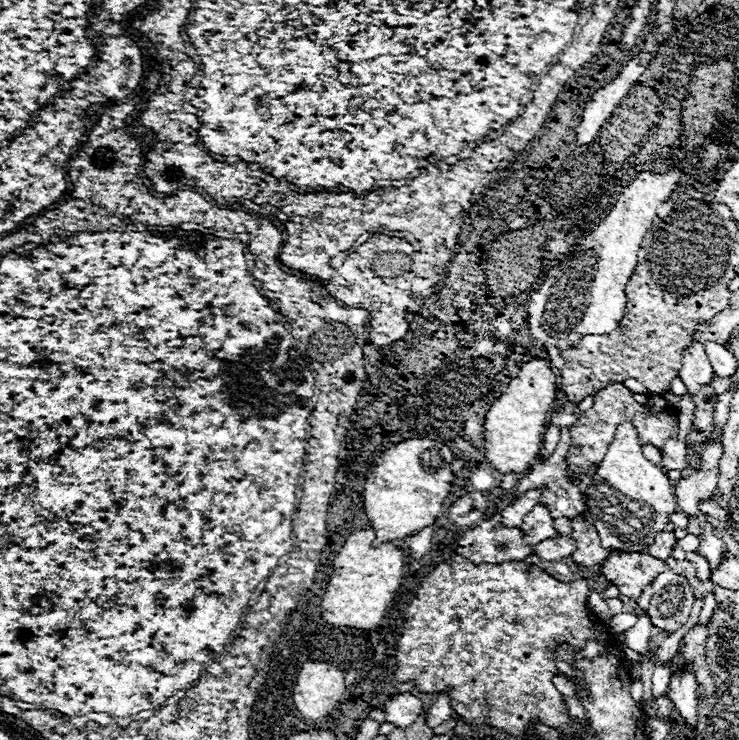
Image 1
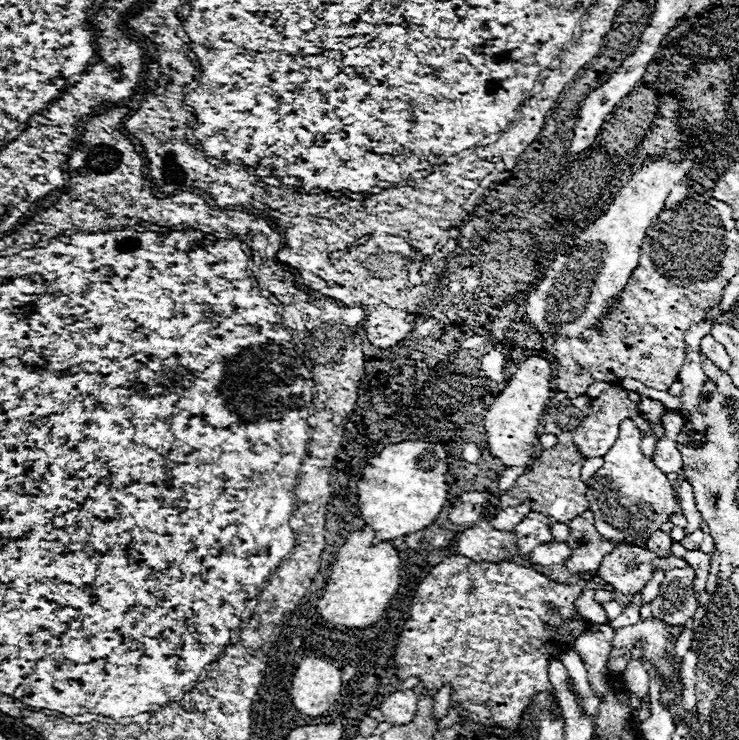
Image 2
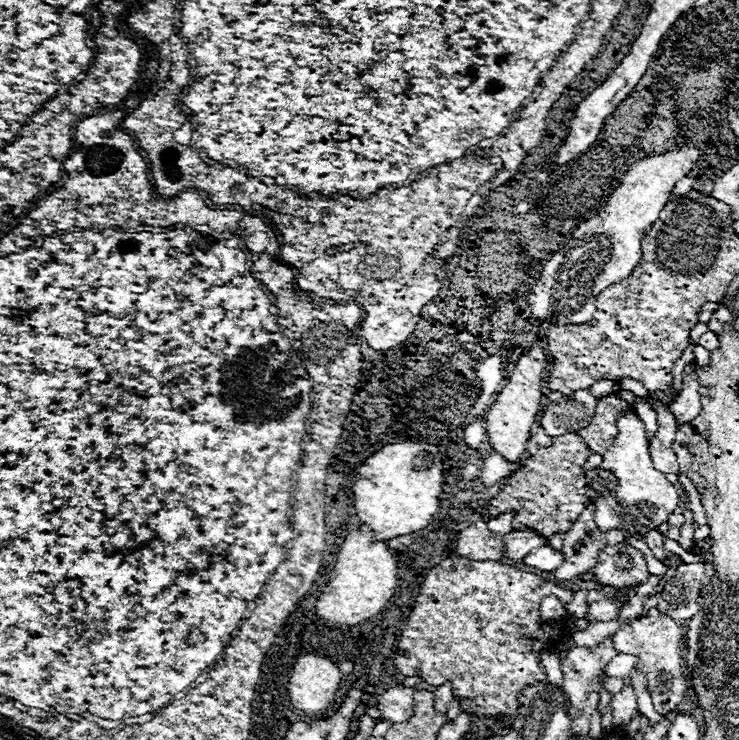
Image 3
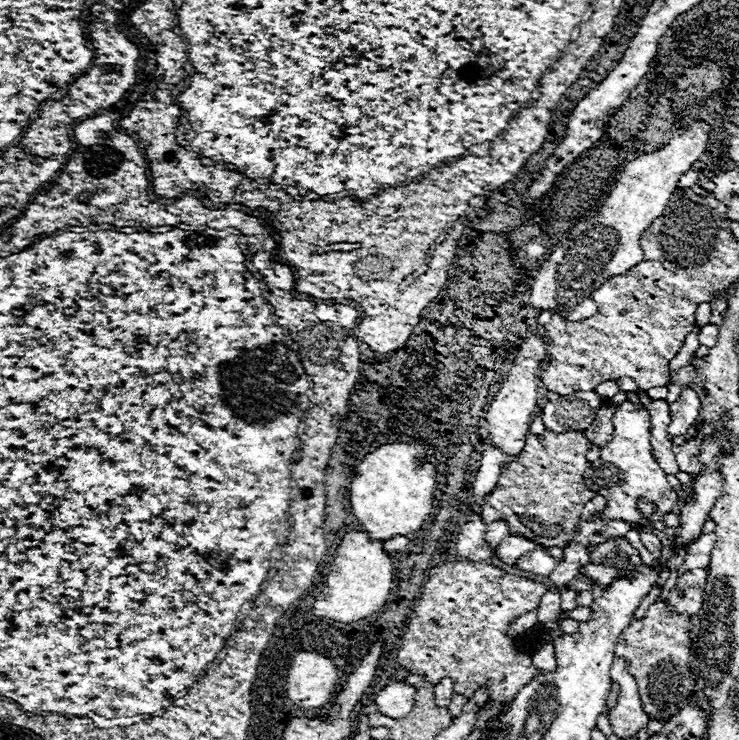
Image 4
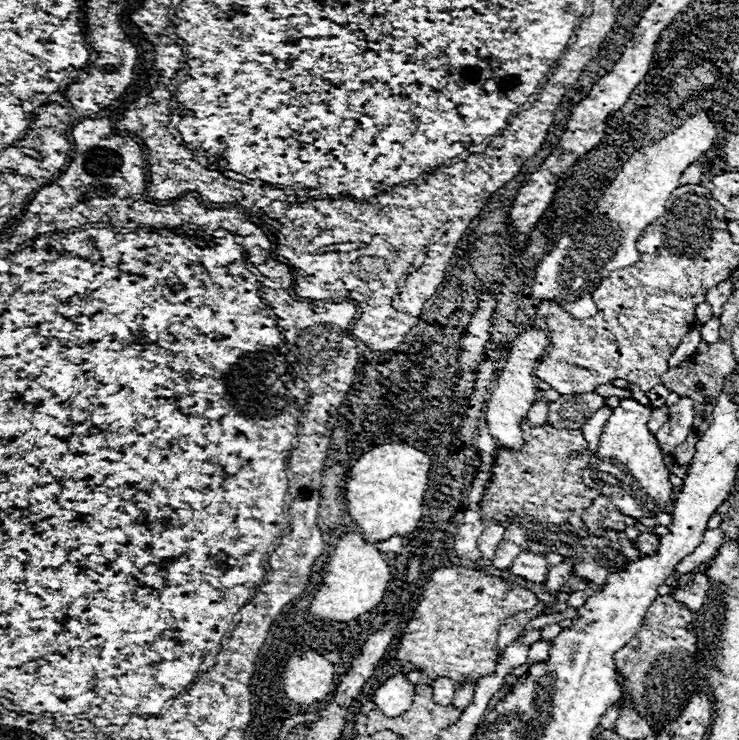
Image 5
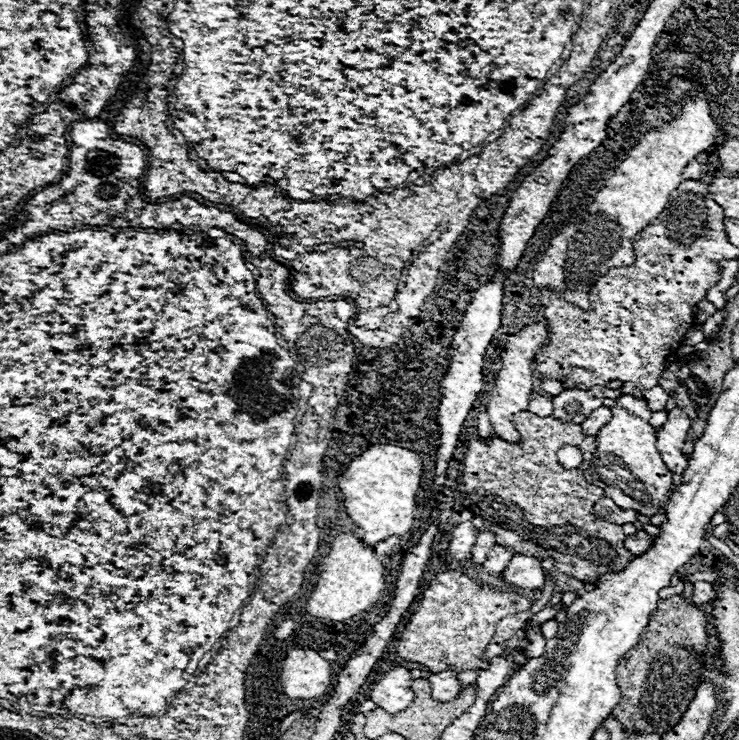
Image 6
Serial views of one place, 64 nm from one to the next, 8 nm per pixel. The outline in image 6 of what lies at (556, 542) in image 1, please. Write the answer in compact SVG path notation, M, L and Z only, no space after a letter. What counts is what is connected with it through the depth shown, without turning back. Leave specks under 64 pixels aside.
M516 554L508 566L502 572L502 580L508 586L516 586L516 588L542 588L544 586L544 570L540 568L540 560L530 558L530 556L520 556Z

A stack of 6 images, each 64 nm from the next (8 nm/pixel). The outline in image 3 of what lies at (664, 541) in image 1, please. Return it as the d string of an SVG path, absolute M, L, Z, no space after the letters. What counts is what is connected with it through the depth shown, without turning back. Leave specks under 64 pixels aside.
M650 530L648 534L644 534L644 542L658 560L664 560L664 554L666 554L664 552L664 536L658 530Z

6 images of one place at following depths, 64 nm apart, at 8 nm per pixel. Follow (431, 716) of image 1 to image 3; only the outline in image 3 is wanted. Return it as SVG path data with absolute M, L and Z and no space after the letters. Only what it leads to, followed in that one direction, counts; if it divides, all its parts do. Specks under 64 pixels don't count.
M444 682L442 686L436 686L434 690L434 708L438 712L446 712L448 704L452 702L454 694L452 694L452 682Z

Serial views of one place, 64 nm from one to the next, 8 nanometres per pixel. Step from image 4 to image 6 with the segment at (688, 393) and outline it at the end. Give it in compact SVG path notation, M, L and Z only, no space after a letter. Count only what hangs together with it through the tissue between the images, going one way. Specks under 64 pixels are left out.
M674 408L668 414L668 422L656 434L658 452L660 452L666 468L674 474L682 474L688 466L688 458L682 454L682 446L684 446L688 428L690 428L690 420L688 420L686 412L680 408Z

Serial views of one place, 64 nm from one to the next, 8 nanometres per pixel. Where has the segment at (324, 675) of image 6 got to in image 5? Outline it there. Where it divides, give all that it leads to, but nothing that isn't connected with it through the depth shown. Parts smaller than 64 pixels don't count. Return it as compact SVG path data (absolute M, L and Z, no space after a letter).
M314 650L294 652L282 674L284 692L300 704L322 702L334 686L334 664Z

